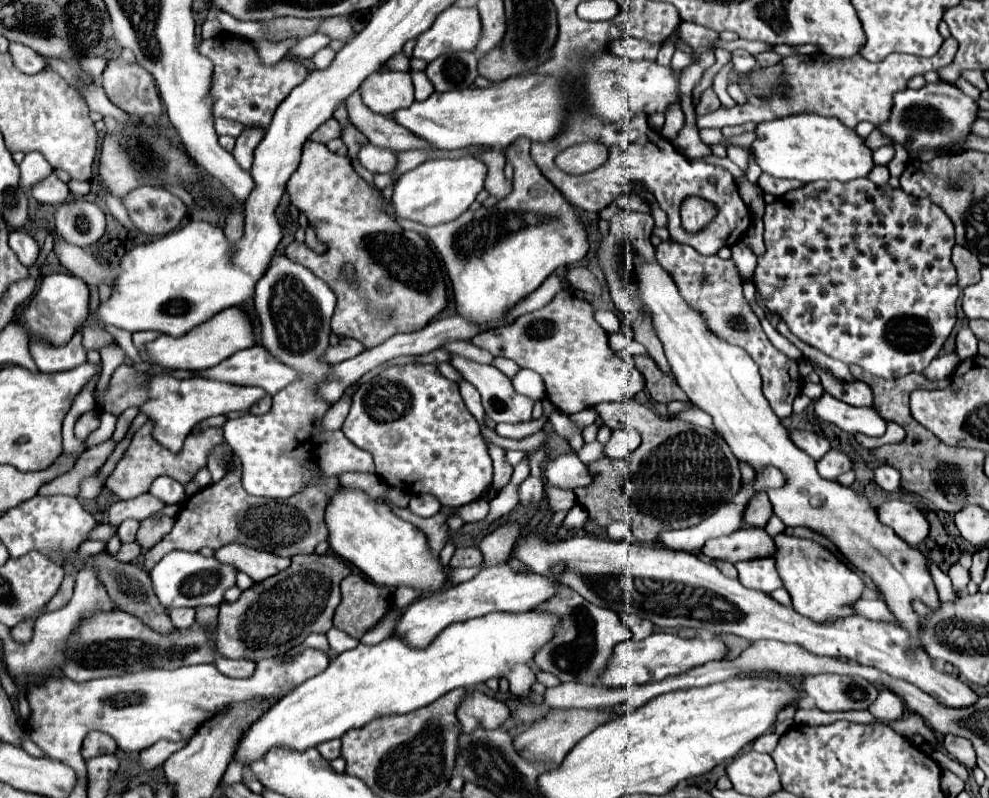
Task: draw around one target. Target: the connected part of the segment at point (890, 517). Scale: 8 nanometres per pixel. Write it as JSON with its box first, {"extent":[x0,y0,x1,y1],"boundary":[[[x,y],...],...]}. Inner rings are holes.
{"extent":[877,499,929,547],"boundary":[[[887,499],[877,507],[877,517],[883,525],[891,527],[897,537],[917,547],[929,533],[929,523],[921,511],[899,499]]]}

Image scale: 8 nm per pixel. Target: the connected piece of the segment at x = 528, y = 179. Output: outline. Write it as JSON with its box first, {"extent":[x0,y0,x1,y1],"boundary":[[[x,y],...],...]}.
{"extent":[383,139,589,327],"boundary":[[[521,139],[505,149],[507,161],[515,167],[513,193],[489,211],[483,211],[483,207],[465,211],[455,221],[427,227],[397,217],[391,201],[383,199],[385,213],[403,229],[417,231],[433,241],[453,283],[457,313],[477,323],[497,323],[497,327],[501,327],[501,319],[509,307],[527,293],[533,293],[559,267],[581,261],[589,249],[587,231],[575,207],[551,181],[547,181],[547,177],[543,177],[529,155],[529,145],[529,141]]]}

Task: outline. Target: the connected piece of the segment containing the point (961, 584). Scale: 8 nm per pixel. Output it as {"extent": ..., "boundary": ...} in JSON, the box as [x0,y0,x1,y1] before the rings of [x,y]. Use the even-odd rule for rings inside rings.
{"extent":[947,563,969,589],"boundary":[[[955,563],[951,569],[949,569],[949,573],[947,573],[949,577],[951,577],[951,583],[953,583],[953,587],[955,589],[965,589],[967,587],[967,583],[969,583],[969,571],[965,569],[965,567],[961,567],[959,563]]]}

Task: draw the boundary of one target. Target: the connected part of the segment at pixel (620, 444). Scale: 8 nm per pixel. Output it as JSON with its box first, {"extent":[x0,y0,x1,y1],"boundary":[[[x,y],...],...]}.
{"extent":[605,427,641,459],"boundary":[[[623,427],[623,429],[617,429],[613,431],[609,443],[605,445],[605,455],[613,457],[613,459],[621,459],[621,457],[627,457],[631,451],[635,451],[641,443],[641,435],[631,429],[631,427]]]}

